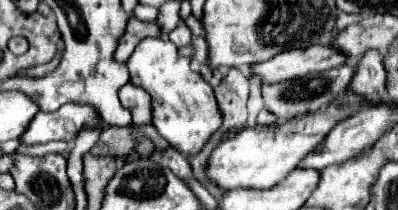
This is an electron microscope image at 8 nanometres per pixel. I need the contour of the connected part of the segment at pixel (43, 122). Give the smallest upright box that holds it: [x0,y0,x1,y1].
[19,104,103,144]

